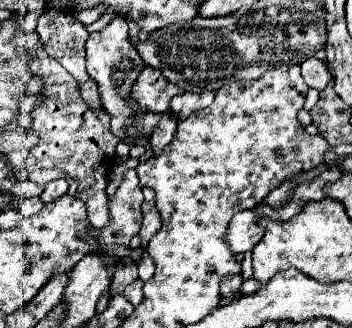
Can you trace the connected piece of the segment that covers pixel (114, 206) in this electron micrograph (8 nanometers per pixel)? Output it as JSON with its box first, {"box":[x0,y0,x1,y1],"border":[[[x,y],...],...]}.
{"box":[89,169,143,247],"border":[[[129,169],[117,193],[109,199],[109,211],[113,223],[105,229],[89,231],[89,235],[95,237],[101,243],[101,247],[115,243],[129,245],[129,241],[141,229],[141,203],[143,203],[143,193],[139,187],[137,173],[135,169]]]}

